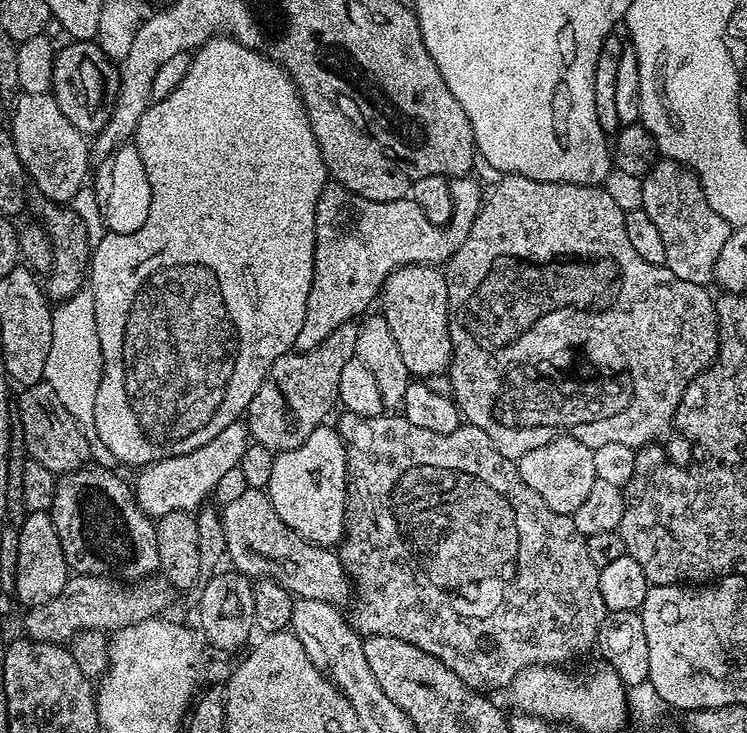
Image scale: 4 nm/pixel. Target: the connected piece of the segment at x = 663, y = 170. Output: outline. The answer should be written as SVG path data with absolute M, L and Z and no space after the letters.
M657 159L640 180L640 207L646 210L646 214L650 214L654 226L658 226L662 234L668 269L686 282L707 285L713 279L718 254L722 254L722 246L726 246L728 241L730 225L721 216L714 214L714 210L710 210L710 202L706 202L700 179L695 172L678 160Z

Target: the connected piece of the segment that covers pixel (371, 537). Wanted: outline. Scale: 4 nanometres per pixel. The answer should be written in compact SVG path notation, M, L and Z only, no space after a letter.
M344 412L341 417L338 431L348 455L348 515L344 517L344 539L338 545L338 555L355 588L356 609L350 612L353 632L359 632L364 638L402 638L402 642L410 642L410 646L418 646L418 650L426 650L426 654L438 658L442 666L462 678L467 688L477 690L507 689L512 679L530 666L564 666L567 660L593 651L606 609L602 590L598 590L600 569L590 562L590 554L586 554L586 537L574 526L571 516L550 510L550 506L522 482L519 467L505 458L482 430L464 422L450 434L434 434L434 430L422 430L422 426L414 426L414 422L396 414L362 418L353 412Z

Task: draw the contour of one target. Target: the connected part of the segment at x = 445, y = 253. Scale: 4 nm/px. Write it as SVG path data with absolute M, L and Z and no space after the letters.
M471 175L457 176L451 181L450 191L454 201L452 218L441 226L430 222L418 206L415 199L387 200L374 202L370 198L362 198L346 186L329 182L324 185L322 194L316 203L316 245L314 246L314 282L310 286L310 298L306 298L306 318L302 322L302 330L298 330L294 348L297 352L314 350L322 342L338 330L338 326L363 317L371 304L377 303L388 275L403 264L447 265L448 259L466 242L470 234L470 226L474 226L474 218L478 218L478 210L482 203L480 184L472 180Z

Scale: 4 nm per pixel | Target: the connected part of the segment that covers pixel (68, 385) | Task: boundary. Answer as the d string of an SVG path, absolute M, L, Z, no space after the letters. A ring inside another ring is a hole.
M85 286L68 300L59 301L52 309L50 355L46 358L43 383L58 394L62 406L70 410L70 418L74 418L82 434L86 434L89 457L103 468L115 469L118 461L110 450L106 450L94 426L94 398L98 398L103 373L102 346L98 338L98 322L94 318L94 294L91 287Z

